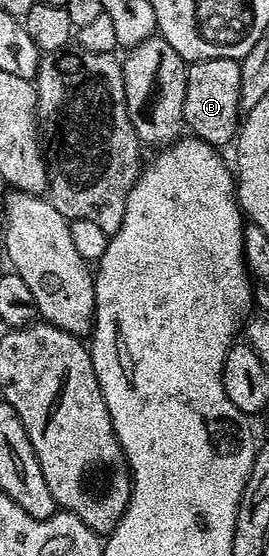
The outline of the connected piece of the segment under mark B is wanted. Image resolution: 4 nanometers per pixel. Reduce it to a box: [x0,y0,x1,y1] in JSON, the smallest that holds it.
[182,58,240,146]

